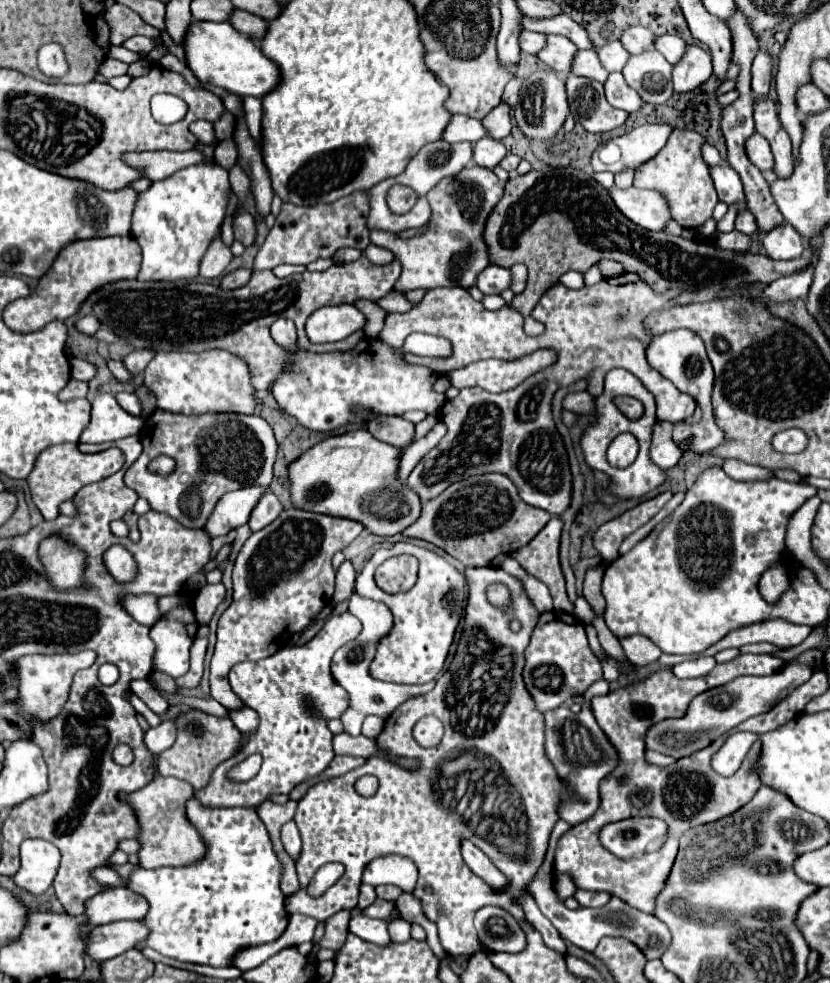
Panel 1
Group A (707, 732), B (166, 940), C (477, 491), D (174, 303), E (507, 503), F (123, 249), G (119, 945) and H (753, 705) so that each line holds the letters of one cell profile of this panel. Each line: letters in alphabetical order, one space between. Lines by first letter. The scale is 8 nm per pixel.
A H
B
C E
D
F
G

